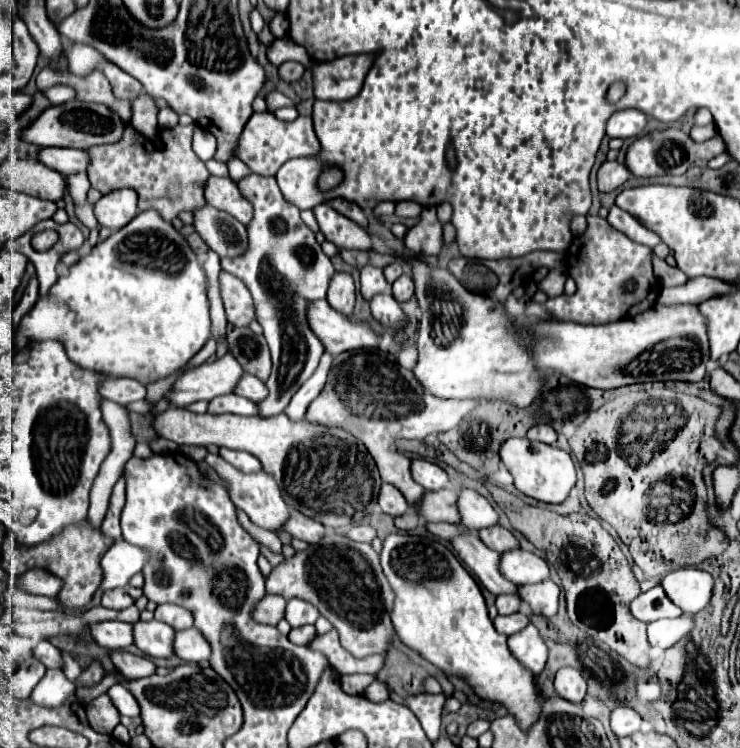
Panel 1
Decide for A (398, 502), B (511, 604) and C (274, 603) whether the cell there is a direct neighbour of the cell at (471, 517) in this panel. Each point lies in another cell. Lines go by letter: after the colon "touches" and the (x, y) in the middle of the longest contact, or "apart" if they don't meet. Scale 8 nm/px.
A: apart
B: apart
C: apart

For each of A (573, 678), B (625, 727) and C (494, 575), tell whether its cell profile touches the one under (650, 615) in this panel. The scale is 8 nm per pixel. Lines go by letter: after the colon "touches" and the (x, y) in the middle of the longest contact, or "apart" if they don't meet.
A: apart
B: apart
C: apart

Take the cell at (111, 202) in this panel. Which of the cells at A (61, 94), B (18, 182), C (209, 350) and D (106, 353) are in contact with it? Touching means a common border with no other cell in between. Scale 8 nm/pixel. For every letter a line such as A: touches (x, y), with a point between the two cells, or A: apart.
A: apart
B: apart
C: apart
D: touches (125, 224)

